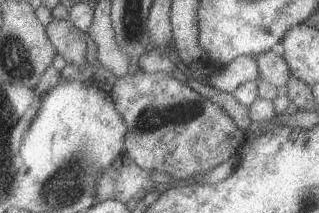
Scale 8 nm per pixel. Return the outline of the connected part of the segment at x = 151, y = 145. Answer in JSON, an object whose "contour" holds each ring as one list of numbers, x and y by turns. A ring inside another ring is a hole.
{"contour":[[127,73,117,78,110,94,127,125,123,153,138,167,168,173,174,180,214,169,238,153,246,140,246,133,221,106,170,73]]}

